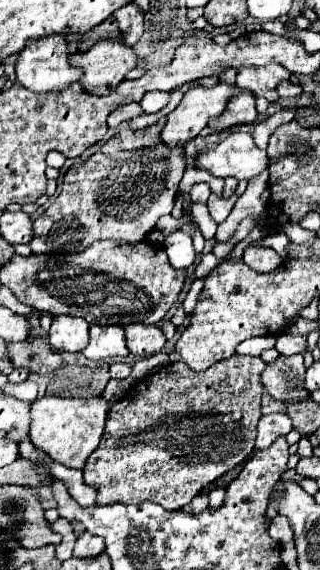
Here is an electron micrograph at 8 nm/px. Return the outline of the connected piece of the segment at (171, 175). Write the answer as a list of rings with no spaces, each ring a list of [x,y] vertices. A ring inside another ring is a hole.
[[[161,118],[159,122],[141,130],[123,128],[121,132],[113,134],[85,162],[75,162],[63,176],[61,194],[33,222],[35,236],[29,242],[31,252],[33,254],[71,254],[71,252],[81,252],[83,248],[99,240],[119,240],[127,244],[139,244],[139,240],[145,240],[145,236],[155,228],[157,220],[163,214],[171,214],[177,186],[185,172],[185,150],[167,148],[167,144],[159,140],[159,132],[163,130],[165,122],[167,120]]]

